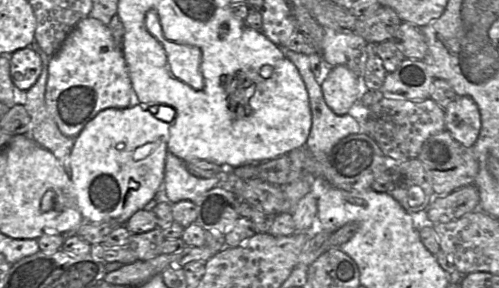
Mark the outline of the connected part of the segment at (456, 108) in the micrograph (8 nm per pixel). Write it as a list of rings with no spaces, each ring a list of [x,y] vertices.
[[[458,96],[445,110],[445,129],[466,147],[473,147],[481,130],[478,106],[468,96]]]

